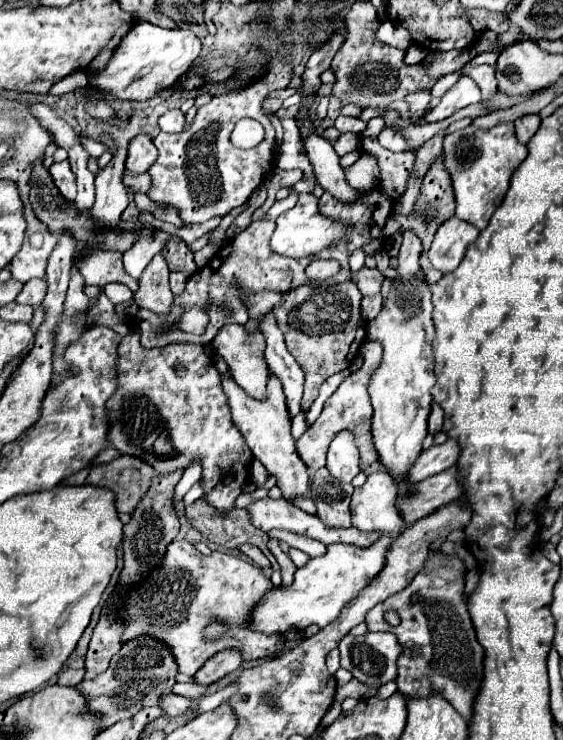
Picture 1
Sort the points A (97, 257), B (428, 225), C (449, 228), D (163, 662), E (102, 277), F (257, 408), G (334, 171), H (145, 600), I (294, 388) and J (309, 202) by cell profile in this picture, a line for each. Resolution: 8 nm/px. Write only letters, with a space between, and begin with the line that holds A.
A E
B
C
D
F
G
H
I
J

